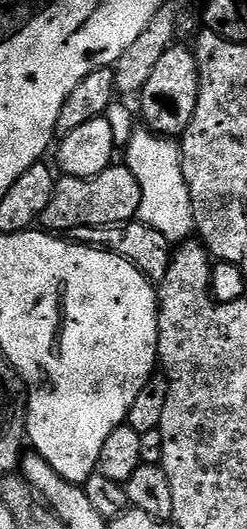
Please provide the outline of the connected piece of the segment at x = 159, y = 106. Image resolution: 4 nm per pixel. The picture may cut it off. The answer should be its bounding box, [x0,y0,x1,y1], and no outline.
[140,43,199,137]

